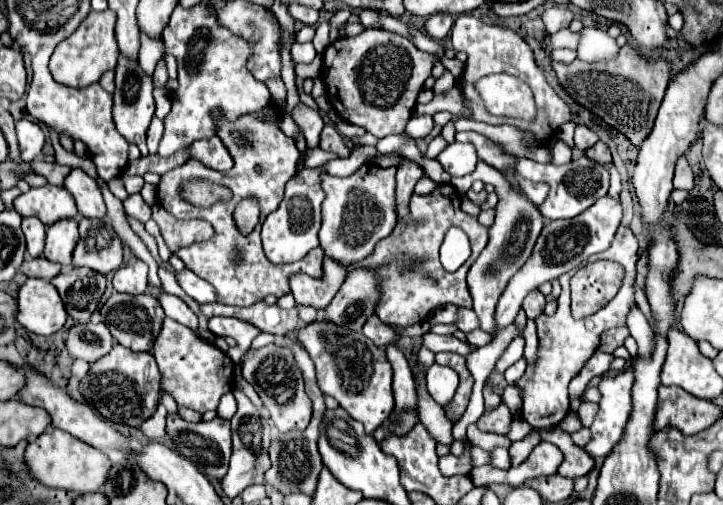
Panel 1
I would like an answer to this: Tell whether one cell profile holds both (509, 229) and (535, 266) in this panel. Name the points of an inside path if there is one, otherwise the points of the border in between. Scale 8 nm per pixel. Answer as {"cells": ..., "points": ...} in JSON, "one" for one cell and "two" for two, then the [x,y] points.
{"cells":"two","points":[[497,330],[495,312],[499,298],[512,280],[512,277],[522,268],[528,257],[531,257],[534,245],[543,231],[546,221]]}

